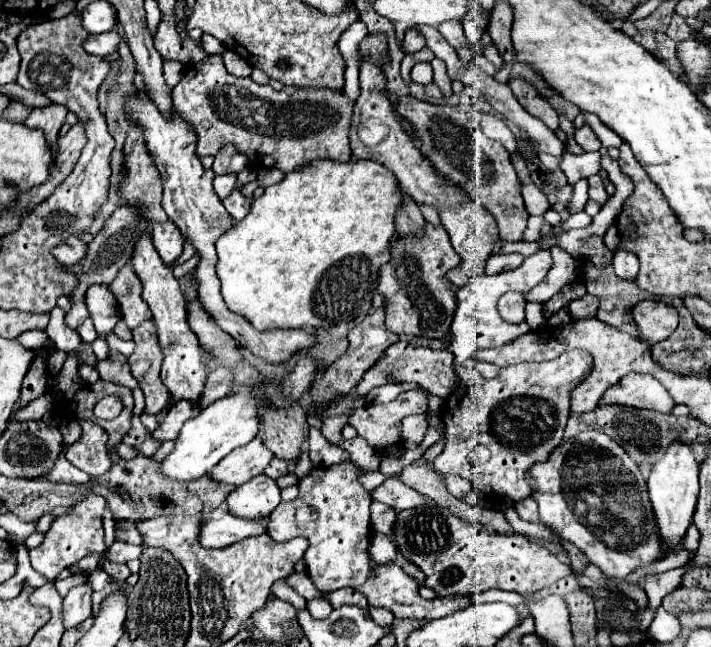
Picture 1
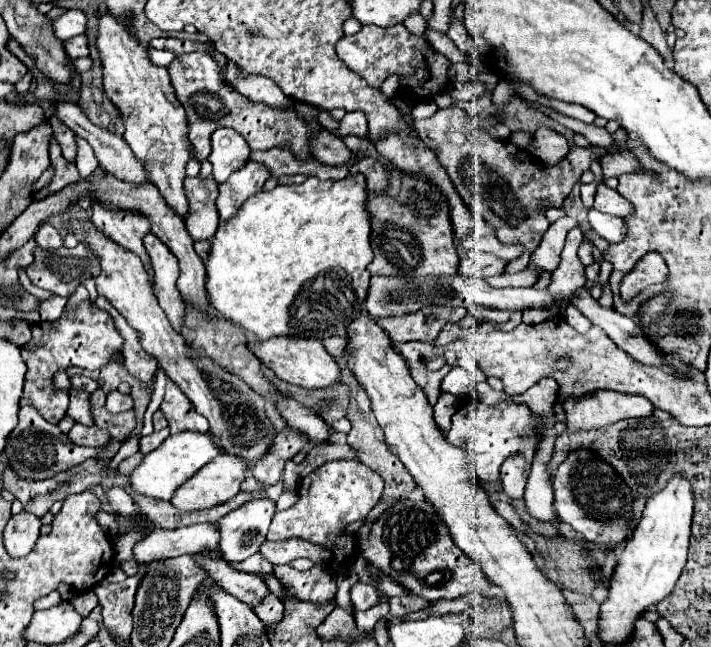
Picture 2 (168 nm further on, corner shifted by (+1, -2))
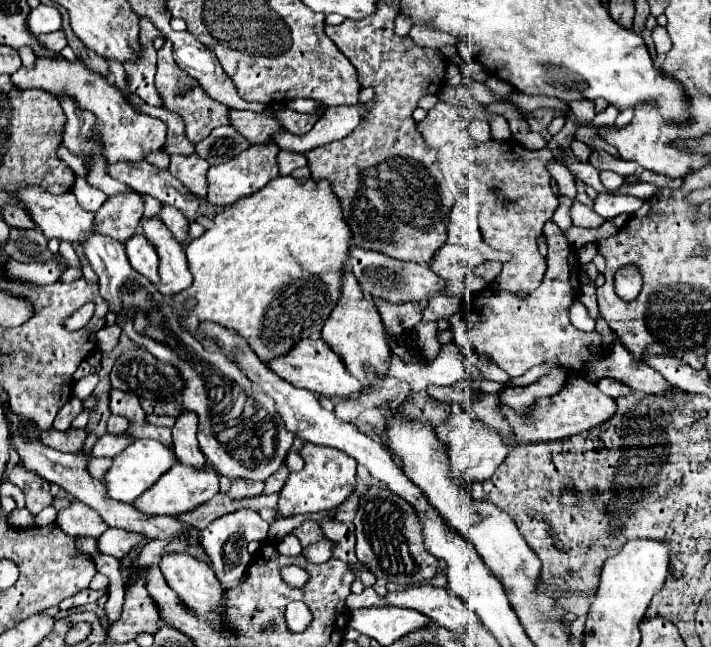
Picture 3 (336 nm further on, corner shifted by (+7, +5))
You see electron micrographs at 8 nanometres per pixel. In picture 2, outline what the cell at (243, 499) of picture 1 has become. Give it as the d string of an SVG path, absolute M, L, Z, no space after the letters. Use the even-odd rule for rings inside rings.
M253 500L229 512L219 522L219 548L229 564L243 562L259 552L271 524L275 504L271 500Z

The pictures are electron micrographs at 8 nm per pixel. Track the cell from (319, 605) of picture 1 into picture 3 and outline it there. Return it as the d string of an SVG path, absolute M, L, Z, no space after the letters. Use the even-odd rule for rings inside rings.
M323 539L315 545L309 545L303 549L303 555L307 557L307 561L315 563L315 565L321 565L323 561L329 561L331 559L331 541L329 539Z

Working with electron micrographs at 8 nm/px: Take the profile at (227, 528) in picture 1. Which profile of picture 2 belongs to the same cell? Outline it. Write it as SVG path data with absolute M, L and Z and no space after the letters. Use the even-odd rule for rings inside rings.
M197 524L181 530L155 528L135 544L133 558L139 566L145 566L153 560L195 554L197 548L217 548L217 524Z

